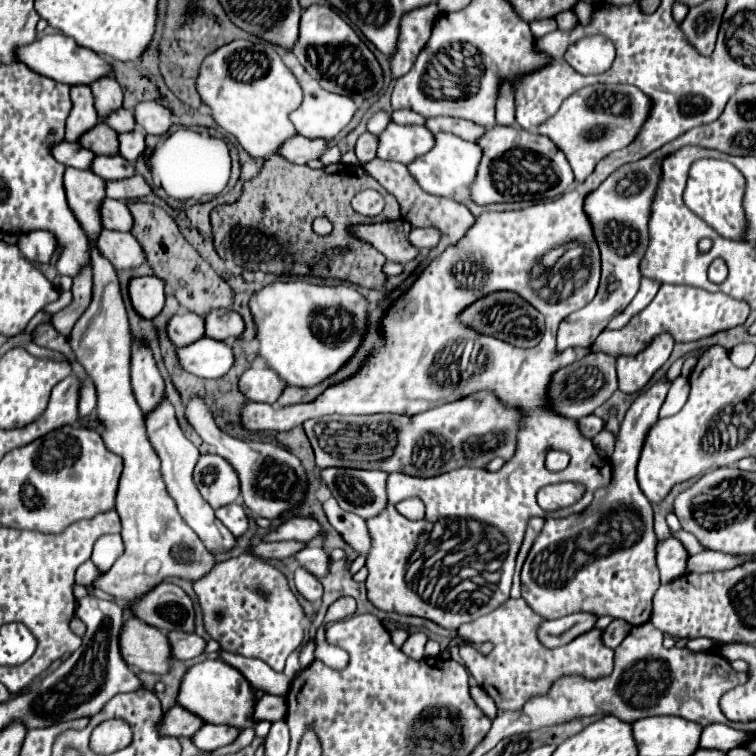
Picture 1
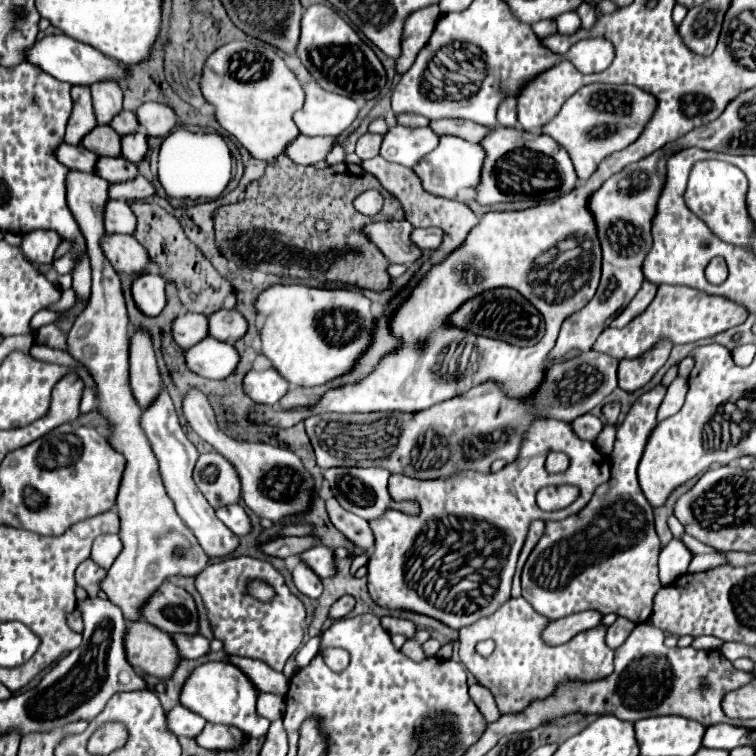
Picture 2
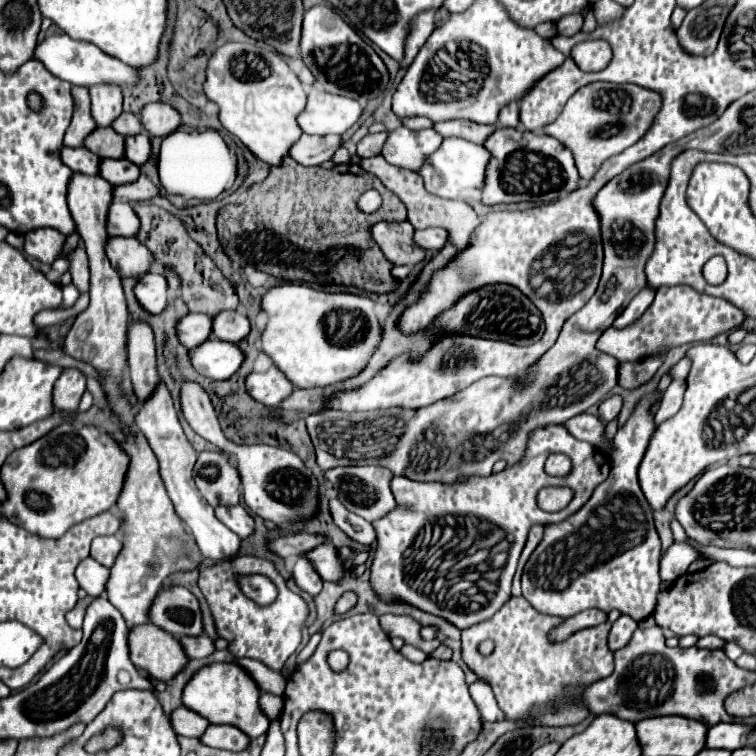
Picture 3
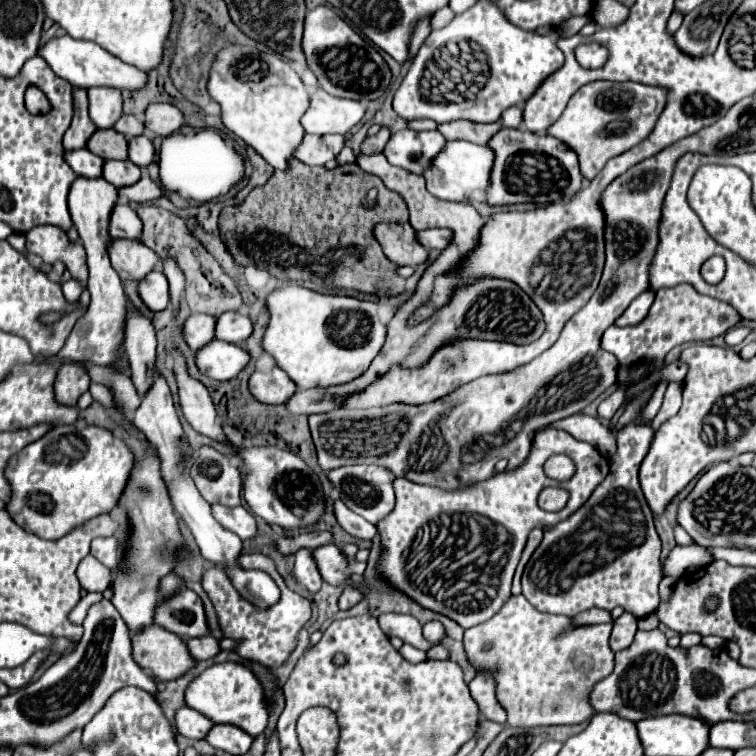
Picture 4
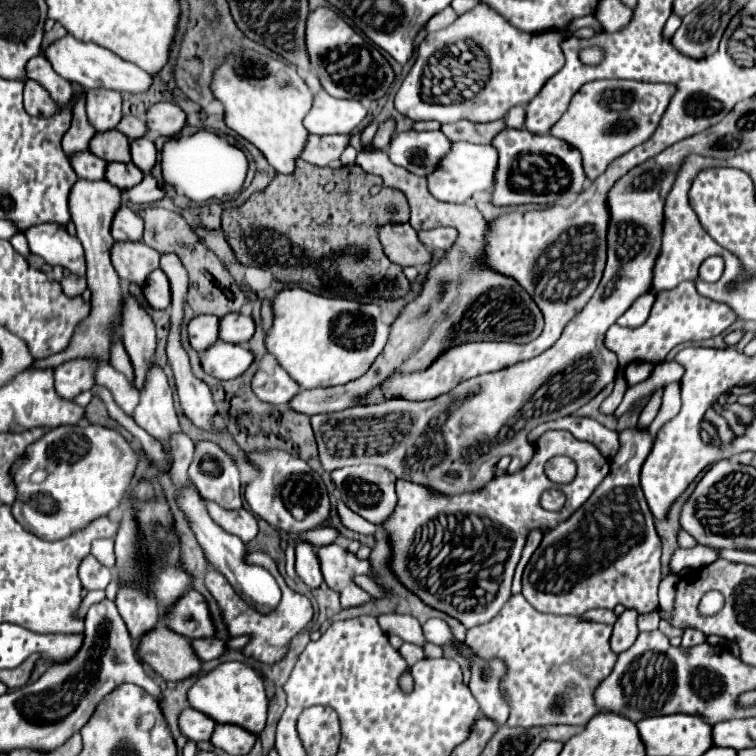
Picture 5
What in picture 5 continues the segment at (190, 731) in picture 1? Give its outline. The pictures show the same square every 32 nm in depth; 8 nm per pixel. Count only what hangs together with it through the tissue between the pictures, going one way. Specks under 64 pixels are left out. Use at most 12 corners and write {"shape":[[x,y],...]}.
{"shape":[[188,708],[180,714],[180,730],[194,742],[208,742],[216,722]]}

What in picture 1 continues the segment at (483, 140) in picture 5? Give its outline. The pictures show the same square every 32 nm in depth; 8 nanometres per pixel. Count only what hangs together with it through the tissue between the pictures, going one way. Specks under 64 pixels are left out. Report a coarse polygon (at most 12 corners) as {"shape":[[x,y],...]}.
{"shape":[[428,118],[426,126],[436,132],[452,132],[476,142],[486,128],[460,118]]}

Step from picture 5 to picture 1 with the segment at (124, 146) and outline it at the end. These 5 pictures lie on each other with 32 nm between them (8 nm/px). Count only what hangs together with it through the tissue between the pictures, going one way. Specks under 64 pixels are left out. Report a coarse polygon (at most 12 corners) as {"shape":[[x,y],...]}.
{"shape":[[96,124],[80,144],[96,156],[118,154],[118,134]]}

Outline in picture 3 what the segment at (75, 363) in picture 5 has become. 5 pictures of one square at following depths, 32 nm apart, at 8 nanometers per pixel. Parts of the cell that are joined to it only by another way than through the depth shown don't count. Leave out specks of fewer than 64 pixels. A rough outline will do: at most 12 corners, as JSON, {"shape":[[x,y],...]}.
{"shape":[[64,368],[54,386],[54,406],[76,412],[86,390],[78,368]]}

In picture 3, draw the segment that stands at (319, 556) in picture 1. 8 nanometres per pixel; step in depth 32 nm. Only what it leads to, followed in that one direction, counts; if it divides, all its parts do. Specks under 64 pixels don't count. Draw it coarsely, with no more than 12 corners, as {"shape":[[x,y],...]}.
{"shape":[[332,544],[308,552],[316,572],[326,582],[344,576],[344,562]]}

